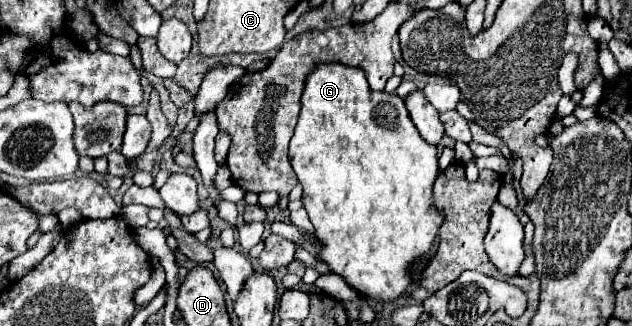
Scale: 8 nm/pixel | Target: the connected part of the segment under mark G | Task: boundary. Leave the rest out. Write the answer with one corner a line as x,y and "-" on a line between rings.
330,63
330,65
318,65
306,79
306,87
302,93
302,111
300,119
296,125
296,131
290,139
290,163
298,175
298,183
302,185
302,201
304,209
308,211
308,219
314,225
314,235
320,241
320,251
318,257
320,261
328,263
332,273
340,275
360,297
370,297
374,301
394,301
400,295
406,293
406,289
412,283
412,271
414,265
420,259
428,259
434,253
434,239
438,235
440,225
444,223
444,211
434,207
434,195
432,195
432,185
438,175
438,155
436,155
436,145
426,143
418,129
414,127
404,101
398,95
390,95
384,91
370,91
368,81
364,71
358,67
344,67
340,63

